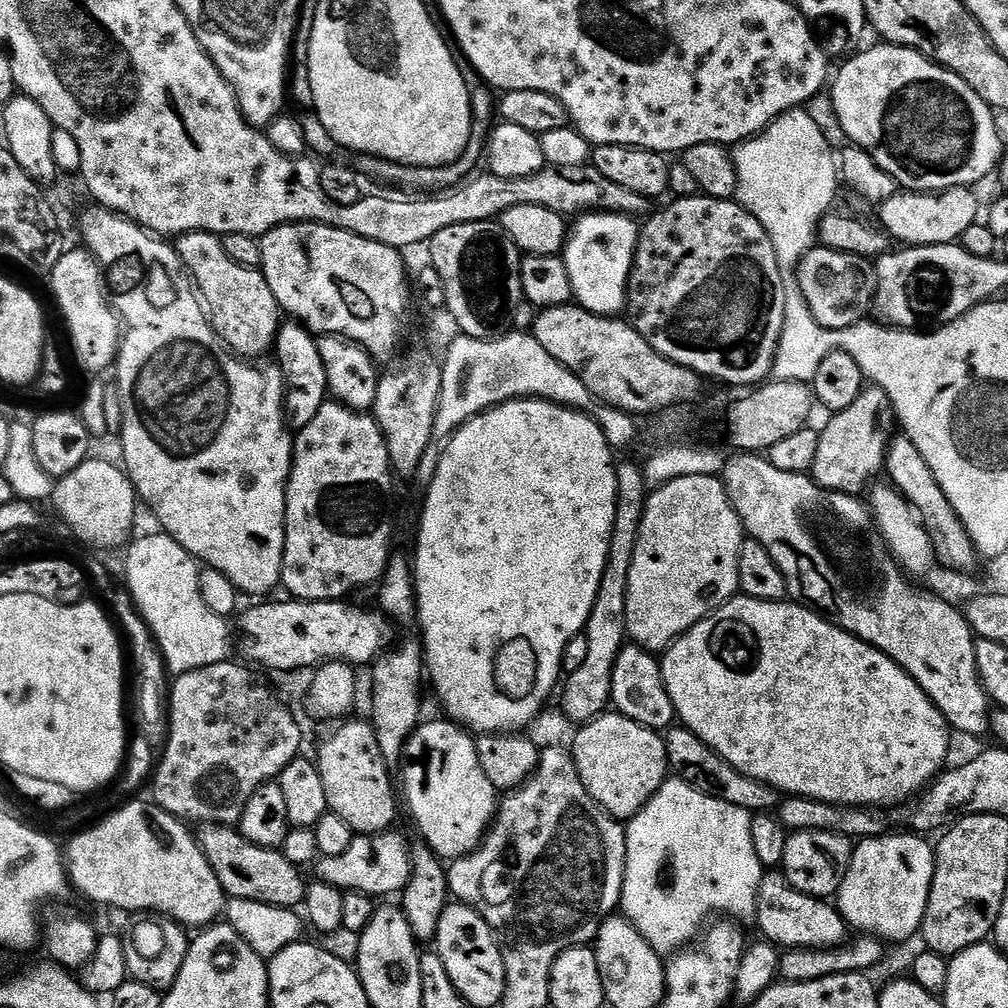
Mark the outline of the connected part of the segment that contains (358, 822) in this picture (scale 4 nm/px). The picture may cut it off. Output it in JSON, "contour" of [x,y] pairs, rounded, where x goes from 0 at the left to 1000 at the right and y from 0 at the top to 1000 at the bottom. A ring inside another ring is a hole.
{"contour":[[[364,713],[361,714],[349,714],[346,718],[341,718],[321,739],[317,742],[317,751],[313,751],[313,757],[314,763],[316,764],[319,772],[320,783],[323,786],[323,796],[325,797],[324,805],[335,808],[335,812],[339,812],[339,815],[343,815],[343,819],[347,819],[350,823],[350,826],[359,828],[359,829],[372,829],[374,826],[381,826],[386,824],[390,820],[389,816],[393,813],[393,794],[395,798],[395,790],[389,787],[389,770],[385,765],[387,765],[387,760],[384,756],[381,755],[379,744],[376,743],[375,732],[373,731],[373,726],[369,722],[368,717]],[[349,750],[353,750],[353,754],[357,754],[357,758],[361,758],[361,762],[357,762],[357,766],[349,766],[349,762],[345,762],[345,758],[349,758]]]}

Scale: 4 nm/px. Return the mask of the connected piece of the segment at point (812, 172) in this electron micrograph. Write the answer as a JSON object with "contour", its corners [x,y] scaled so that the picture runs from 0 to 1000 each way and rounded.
{"contour":[[[792,106],[778,110],[757,130],[730,143],[725,152],[729,163],[729,197],[740,209],[748,212],[748,216],[752,216],[752,220],[756,220],[758,226],[807,222],[826,205],[825,197],[829,194],[829,183],[831,184],[831,159],[827,151],[825,155],[825,147],[821,144],[813,121],[798,110],[802,109]]]}

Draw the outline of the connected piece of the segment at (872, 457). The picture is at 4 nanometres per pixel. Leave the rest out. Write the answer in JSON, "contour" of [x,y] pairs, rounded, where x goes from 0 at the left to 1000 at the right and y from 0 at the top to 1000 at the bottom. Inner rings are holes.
{"contour":[[[853,390],[847,403],[826,410],[819,423],[814,424],[811,453],[805,466],[810,479],[819,485],[850,491],[855,484],[872,467],[876,467],[880,457],[880,438],[871,436],[873,431],[869,423],[873,403],[877,401],[874,394],[860,395],[860,390]]]}

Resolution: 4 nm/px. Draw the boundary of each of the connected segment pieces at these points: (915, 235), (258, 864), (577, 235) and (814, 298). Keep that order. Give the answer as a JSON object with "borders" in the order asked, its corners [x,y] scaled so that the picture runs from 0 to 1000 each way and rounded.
{"borders":[[[[940,187],[937,190],[930,190],[928,192],[914,192],[911,190],[894,189],[892,192],[885,193],[881,197],[878,197],[876,201],[872,203],[872,206],[874,205],[873,206],[874,220],[872,219],[872,221],[875,223],[876,229],[880,231],[880,233],[884,235],[886,239],[893,238],[889,240],[892,240],[894,243],[897,244],[908,244],[911,242],[947,242],[949,241],[949,239],[953,237],[955,230],[958,229],[961,224],[963,224],[966,221],[969,221],[970,214],[968,214],[968,212],[971,210],[971,208],[973,211],[974,202],[972,206],[972,202],[970,199],[968,199],[968,194],[966,191],[967,189],[965,189],[964,187]]],[[[207,818],[198,827],[199,841],[209,857],[223,888],[231,892],[260,894],[278,901],[296,901],[305,889],[305,874],[292,864],[291,857],[277,842],[248,836],[231,820]]],[[[589,210],[576,213],[571,220],[571,227],[568,230],[566,227],[558,247],[570,301],[594,313],[610,314],[621,306],[623,273],[627,270],[627,253],[631,247],[632,219],[614,210]]],[[[816,244],[805,245],[794,257],[790,272],[803,310],[819,325],[839,325],[847,320],[845,313],[853,298],[853,262],[848,254]]]]}

